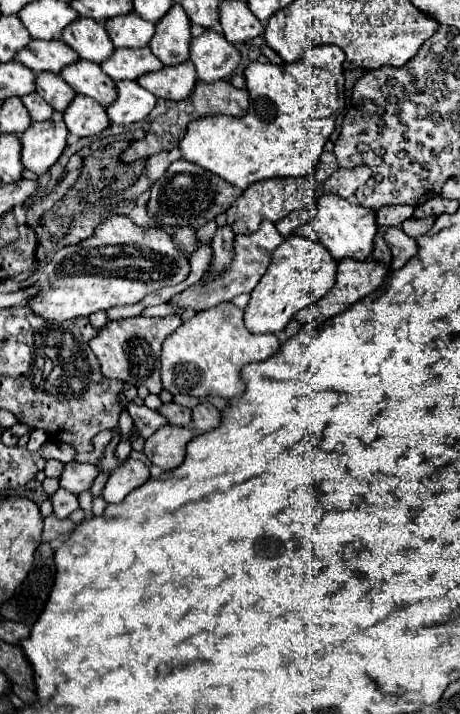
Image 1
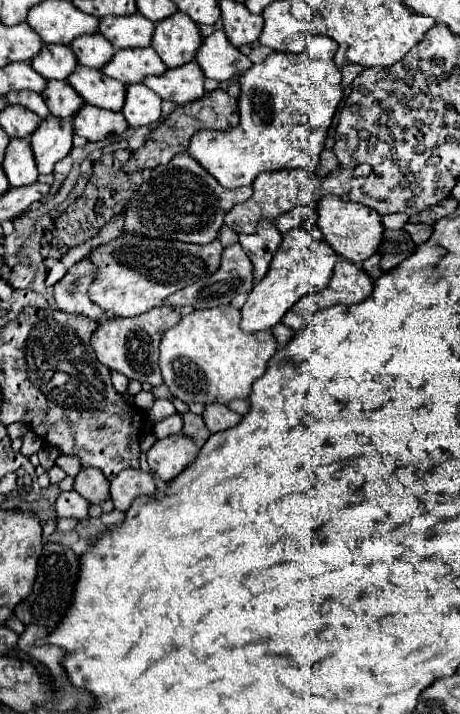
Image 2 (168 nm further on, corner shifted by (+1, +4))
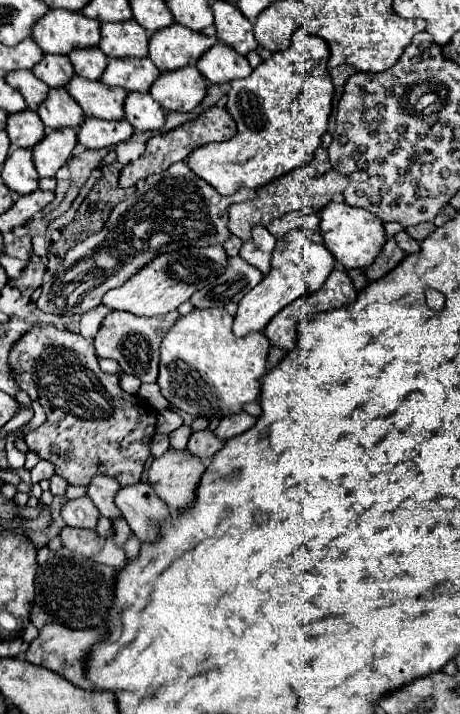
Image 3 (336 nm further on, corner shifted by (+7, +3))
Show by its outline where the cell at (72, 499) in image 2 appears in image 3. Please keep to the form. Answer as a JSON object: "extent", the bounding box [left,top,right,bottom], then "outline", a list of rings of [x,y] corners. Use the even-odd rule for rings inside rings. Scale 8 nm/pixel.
{"extent":[61,497,99,529],"outline":[[[81,497],[75,501],[69,501],[63,505],[61,515],[69,527],[81,527],[81,529],[95,529],[99,515],[99,509],[91,503],[89,497]]]}

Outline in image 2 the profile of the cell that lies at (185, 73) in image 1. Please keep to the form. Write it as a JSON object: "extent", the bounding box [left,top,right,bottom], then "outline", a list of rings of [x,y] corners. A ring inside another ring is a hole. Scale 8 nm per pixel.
{"extent":[145,60,203,104],"outline":[[[193,60],[189,64],[183,64],[179,68],[171,68],[161,76],[145,78],[145,86],[153,88],[163,100],[171,100],[175,104],[187,104],[193,100],[199,100],[203,92],[203,72],[199,64]]]}

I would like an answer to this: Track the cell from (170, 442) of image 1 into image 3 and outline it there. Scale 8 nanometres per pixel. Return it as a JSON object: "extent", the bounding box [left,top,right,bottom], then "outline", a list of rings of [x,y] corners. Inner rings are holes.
{"extent":[149,449,205,513],"outline":[[[169,449],[153,461],[149,483],[159,499],[163,499],[173,513],[179,513],[195,503],[195,487],[199,485],[203,469],[205,463],[189,455],[189,451]]]}

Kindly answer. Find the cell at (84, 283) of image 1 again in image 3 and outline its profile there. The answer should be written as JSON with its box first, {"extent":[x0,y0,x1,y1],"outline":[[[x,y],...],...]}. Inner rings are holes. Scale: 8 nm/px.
{"extent":[103,245,227,317],"outline":[[[211,245],[203,249],[191,247],[183,251],[165,253],[153,259],[137,275],[133,275],[123,287],[111,289],[103,297],[103,305],[115,311],[129,311],[133,315],[143,315],[143,317],[165,315],[177,309],[183,301],[187,301],[195,291],[207,287],[207,283],[211,283],[215,277],[223,275],[225,269],[227,269],[227,253],[223,245]]]}

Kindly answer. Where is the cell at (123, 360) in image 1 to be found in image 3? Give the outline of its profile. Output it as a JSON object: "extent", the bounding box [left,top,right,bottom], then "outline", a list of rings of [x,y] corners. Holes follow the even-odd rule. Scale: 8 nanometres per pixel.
{"extent":[95,311,179,383],"outline":[[[109,311],[101,323],[99,335],[95,337],[95,353],[99,357],[111,357],[121,365],[123,373],[139,377],[143,383],[157,381],[157,365],[159,365],[159,345],[169,327],[177,321],[179,313],[171,311],[159,317],[137,317],[123,311]]]}

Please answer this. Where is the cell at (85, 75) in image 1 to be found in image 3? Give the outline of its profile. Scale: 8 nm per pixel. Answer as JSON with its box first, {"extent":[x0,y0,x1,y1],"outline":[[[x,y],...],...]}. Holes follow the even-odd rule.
{"extent":[67,75,127,121],"outline":[[[75,75],[67,85],[67,93],[81,105],[87,117],[107,121],[123,119],[123,103],[127,97],[123,87],[109,87],[101,81],[87,81]]]}

